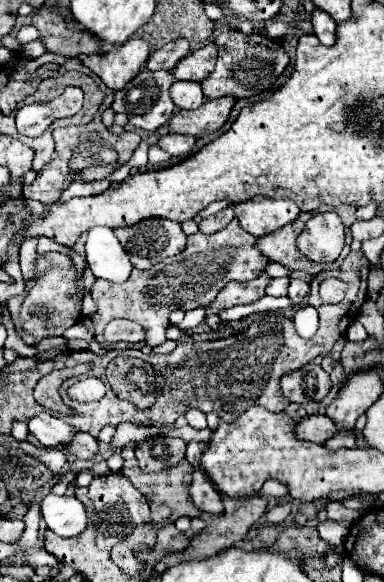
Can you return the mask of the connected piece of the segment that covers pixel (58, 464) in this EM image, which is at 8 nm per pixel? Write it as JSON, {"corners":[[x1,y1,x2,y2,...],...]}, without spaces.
{"corners":[[18,440,16,444,18,444,18,448,22,448,24,454,40,460,42,464,46,464,46,466,54,472,52,484,58,484,60,480,64,480,64,476,70,474,68,458,66,458,64,452,54,450,54,448,48,448,48,450,46,450,46,448,38,448,38,446,34,446,32,442,28,442,28,440]]}

